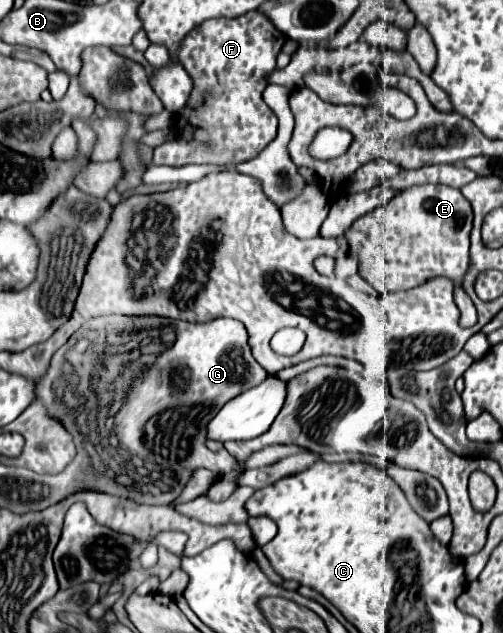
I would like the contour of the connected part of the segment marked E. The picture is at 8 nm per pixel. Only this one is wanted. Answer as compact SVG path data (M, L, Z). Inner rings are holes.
M430 183L402 189L386 205L358 217L344 237L360 259L360 275L378 293L412 289L436 275L452 279L454 299L461 313L459 324L468 328L478 321L473 302L462 291L462 275L470 267L470 229L472 207L460 189Z

